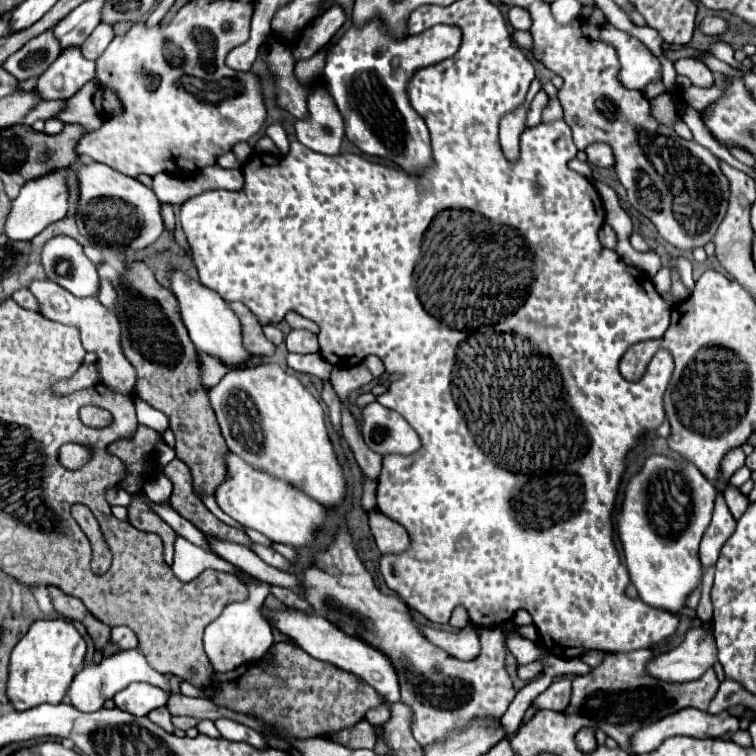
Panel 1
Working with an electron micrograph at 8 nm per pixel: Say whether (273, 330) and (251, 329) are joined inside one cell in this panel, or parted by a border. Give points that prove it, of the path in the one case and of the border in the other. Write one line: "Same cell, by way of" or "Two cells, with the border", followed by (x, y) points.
Two cells, with the border (263, 326), (263, 334), (265, 335), (265, 337), (267, 337), (267, 339), (269, 339), (271, 343), (274, 343), (279, 348)

